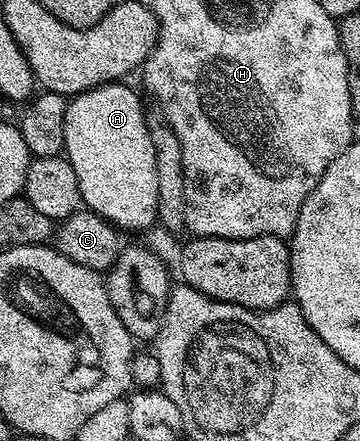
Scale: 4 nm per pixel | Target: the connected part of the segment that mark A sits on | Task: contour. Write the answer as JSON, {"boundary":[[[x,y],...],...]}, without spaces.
{"boundary":[[[119,82],[106,86],[93,86],[68,101],[65,112],[65,144],[63,154],[77,172],[77,184],[81,188],[83,206],[100,214],[105,221],[120,231],[147,230],[157,222],[157,160],[153,152],[153,140],[147,127],[148,115],[143,114],[139,98]]]}

